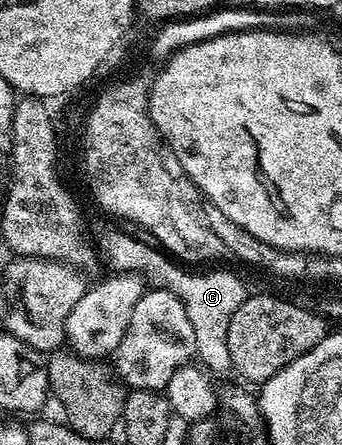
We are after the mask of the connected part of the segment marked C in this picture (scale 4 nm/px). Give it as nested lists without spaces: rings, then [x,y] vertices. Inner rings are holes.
[[[107,231],[97,242],[97,255],[110,272],[140,274],[151,287],[166,288],[168,294],[180,299],[186,319],[192,327],[194,346],[198,356],[201,355],[202,366],[212,374],[230,372],[233,365],[224,342],[225,333],[231,315],[249,295],[244,283],[231,271],[185,273],[184,266],[169,258],[160,248],[149,245],[127,233]]]

